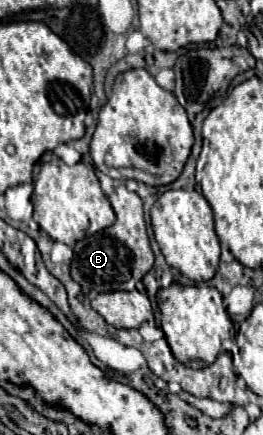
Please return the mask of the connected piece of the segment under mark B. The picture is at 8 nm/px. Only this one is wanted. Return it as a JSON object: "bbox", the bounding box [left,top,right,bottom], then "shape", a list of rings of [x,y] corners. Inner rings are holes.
{"bbox":[71,186,153,294],"shape":[[[117,186],[111,196],[109,202],[115,210],[115,224],[105,228],[103,232],[97,232],[93,236],[87,236],[83,240],[79,240],[73,246],[75,258],[71,262],[71,276],[73,280],[83,288],[85,294],[89,294],[91,290],[95,292],[115,292],[115,290],[135,290],[135,284],[153,268],[153,252],[149,246],[149,238],[147,238],[147,228],[145,228],[145,220],[143,220],[143,202],[135,192],[129,192],[125,186]]]}

